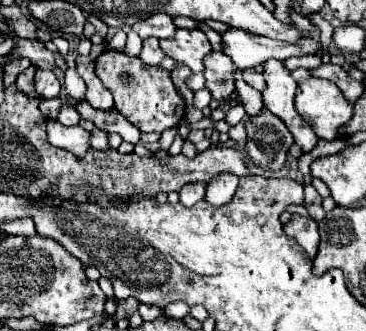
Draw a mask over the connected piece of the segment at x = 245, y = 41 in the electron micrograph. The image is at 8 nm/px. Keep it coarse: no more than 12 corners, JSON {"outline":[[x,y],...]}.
{"outline":[[246,31],[222,35],[236,67],[320,53],[320,41],[284,43]]}

